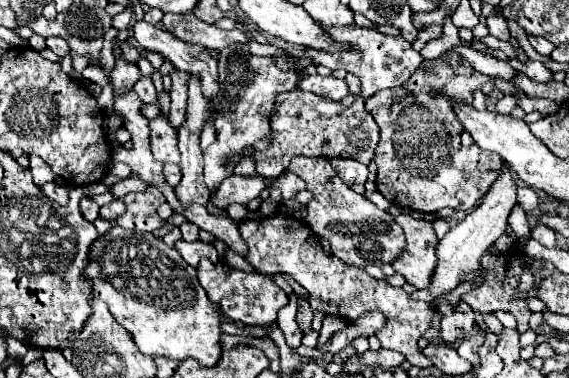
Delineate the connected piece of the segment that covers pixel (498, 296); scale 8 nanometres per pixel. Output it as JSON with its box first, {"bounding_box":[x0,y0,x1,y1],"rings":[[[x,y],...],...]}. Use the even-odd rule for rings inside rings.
{"bounding_box":[460,244,544,334],"rings":[[[516,244],[508,250],[498,250],[498,248],[488,248],[484,252],[484,258],[480,262],[480,270],[476,274],[468,274],[468,278],[462,278],[462,284],[464,282],[476,282],[480,280],[480,284],[476,288],[472,288],[470,292],[462,294],[460,300],[464,300],[466,304],[472,306],[474,312],[496,312],[496,310],[506,310],[513,314],[516,322],[518,322],[518,332],[524,334],[530,326],[528,326],[528,320],[532,316],[530,308],[528,308],[528,298],[530,294],[526,292],[520,292],[518,290],[518,284],[520,284],[520,276],[522,272],[532,272],[534,276],[540,276],[542,272],[542,266],[544,266],[544,260],[542,258],[534,258],[534,256],[528,256],[522,248],[518,248]]]}

